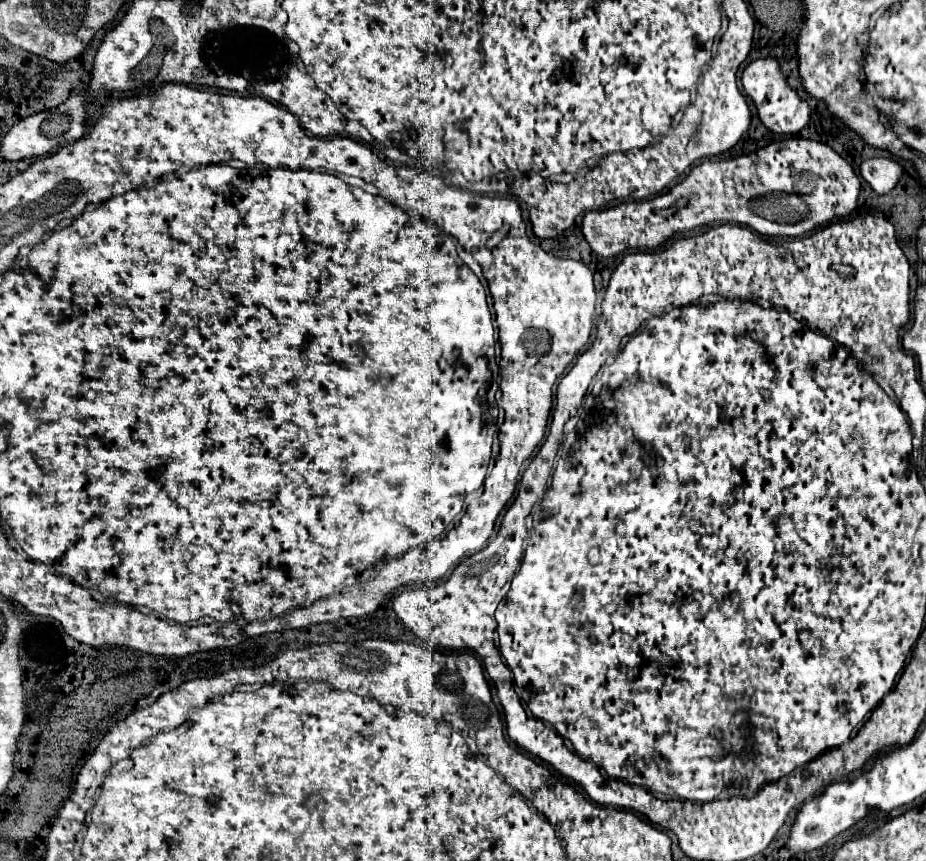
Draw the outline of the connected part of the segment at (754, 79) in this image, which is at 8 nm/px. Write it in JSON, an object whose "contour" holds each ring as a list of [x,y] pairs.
{"contour":[[[761,58],[761,60],[751,62],[743,70],[741,84],[743,84],[745,92],[751,96],[753,104],[757,108],[759,120],[773,134],[797,134],[809,122],[809,114],[811,114],[809,104],[805,100],[801,100],[797,96],[797,92],[787,86],[787,82],[785,82],[775,58]]]}

